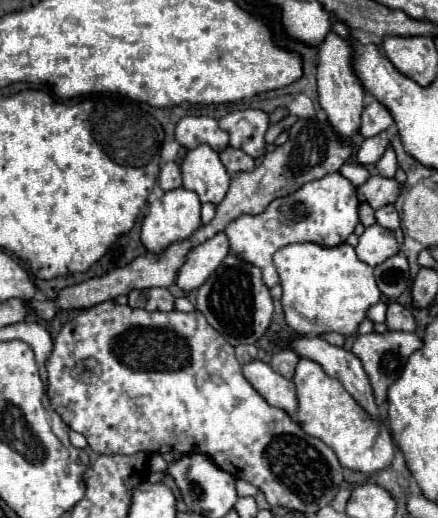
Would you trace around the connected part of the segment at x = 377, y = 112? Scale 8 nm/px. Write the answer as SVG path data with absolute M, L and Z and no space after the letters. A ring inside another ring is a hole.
M371 101L361 117L361 135L363 137L373 137L385 129L389 129L393 125L393 117L391 113L379 103L379 101Z

